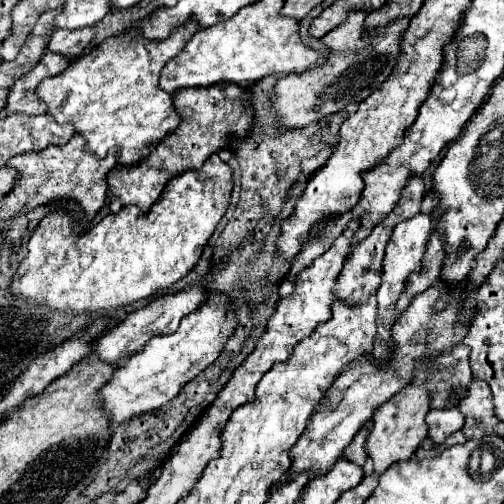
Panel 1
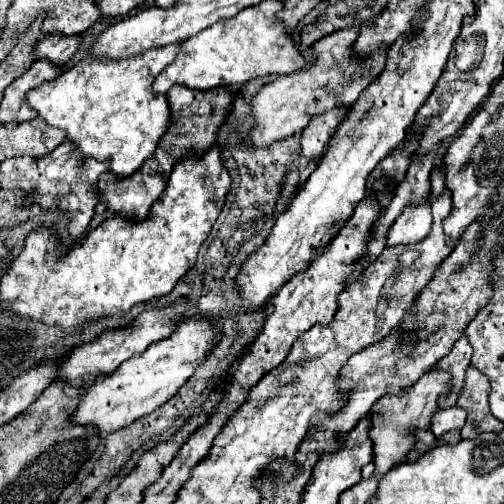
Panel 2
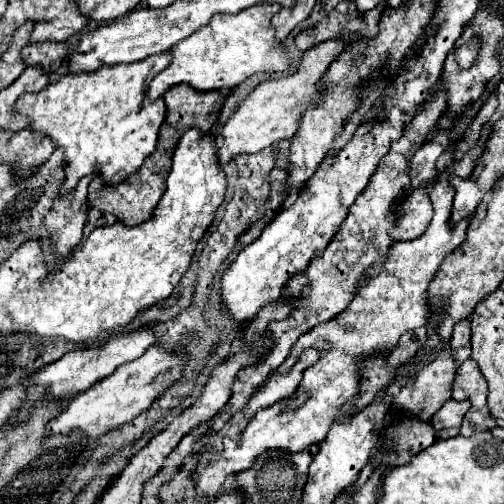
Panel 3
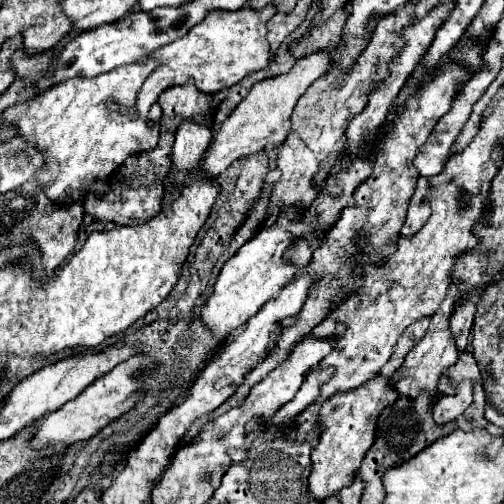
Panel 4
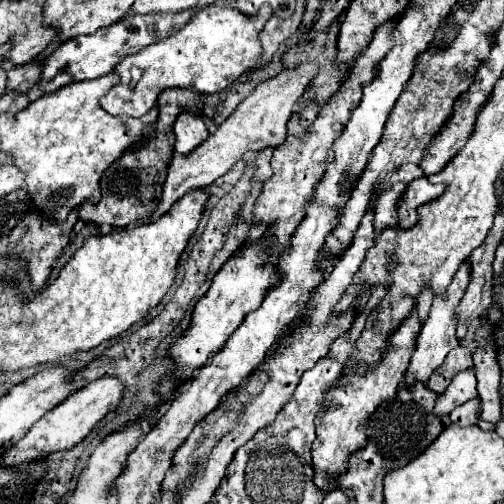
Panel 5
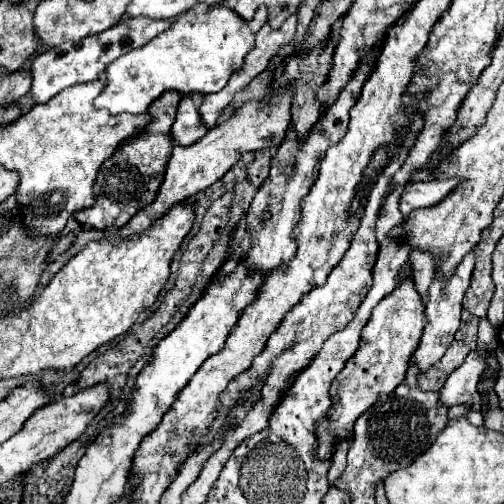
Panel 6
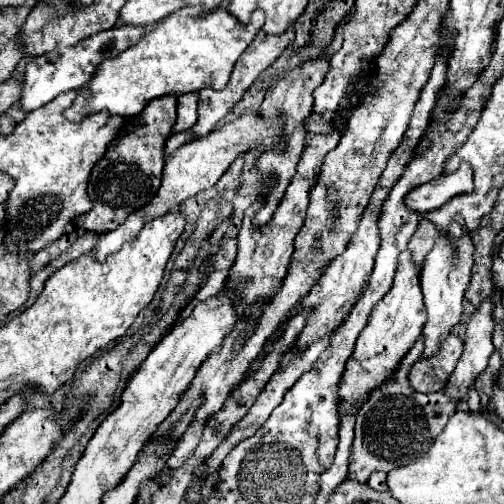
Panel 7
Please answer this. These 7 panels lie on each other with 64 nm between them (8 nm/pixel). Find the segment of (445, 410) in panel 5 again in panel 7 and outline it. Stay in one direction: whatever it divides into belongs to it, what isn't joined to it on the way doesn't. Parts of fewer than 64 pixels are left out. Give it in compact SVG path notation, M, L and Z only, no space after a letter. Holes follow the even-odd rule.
M496 288L490 292L490 296L484 298L484 302L480 302L480 306L466 322L464 352L448 382L448 394L454 398L468 396L468 384L476 374L480 374L488 366L488 358L494 352L494 344L492 344L494 296L496 296Z

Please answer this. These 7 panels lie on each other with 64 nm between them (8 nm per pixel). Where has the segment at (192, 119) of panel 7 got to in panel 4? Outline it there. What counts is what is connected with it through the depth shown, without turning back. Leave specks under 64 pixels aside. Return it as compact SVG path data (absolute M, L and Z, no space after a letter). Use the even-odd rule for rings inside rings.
M184 120L176 132L176 142L174 142L174 152L172 152L174 164L178 168L196 172L210 140L212 140L212 132L204 124Z

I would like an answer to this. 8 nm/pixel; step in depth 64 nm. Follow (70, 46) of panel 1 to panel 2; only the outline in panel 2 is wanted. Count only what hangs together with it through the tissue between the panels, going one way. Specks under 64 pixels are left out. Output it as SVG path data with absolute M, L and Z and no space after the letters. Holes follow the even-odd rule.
M52 34L52 36L46 36L46 38L38 40L38 44L32 50L32 56L34 56L34 60L46 58L54 66L64 66L76 54L76 50L80 46L80 40L82 40L82 36Z

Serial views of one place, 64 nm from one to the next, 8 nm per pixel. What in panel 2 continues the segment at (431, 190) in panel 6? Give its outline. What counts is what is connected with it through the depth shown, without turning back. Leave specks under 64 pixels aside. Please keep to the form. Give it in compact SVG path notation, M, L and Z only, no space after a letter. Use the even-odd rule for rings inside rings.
M428 201L413 207L406 206L400 216L390 226L388 244L412 244L424 240L432 226L431 205Z

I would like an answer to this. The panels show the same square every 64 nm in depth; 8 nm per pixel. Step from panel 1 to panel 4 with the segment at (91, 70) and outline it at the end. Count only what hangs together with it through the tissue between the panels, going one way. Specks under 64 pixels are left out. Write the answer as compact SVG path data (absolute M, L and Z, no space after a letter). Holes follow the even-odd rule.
M148 60L146 64L124 64L96 78L64 80L44 94L2 112L4 126L14 126L14 136L22 138L44 156L44 172L40 174L40 180L50 202L56 206L70 206L88 192L102 196L108 188L108 176L128 156L156 146L162 116L158 104L154 104L144 118L116 114L106 108L108 98L114 98L124 106L134 104L144 78L156 66L154 60Z

